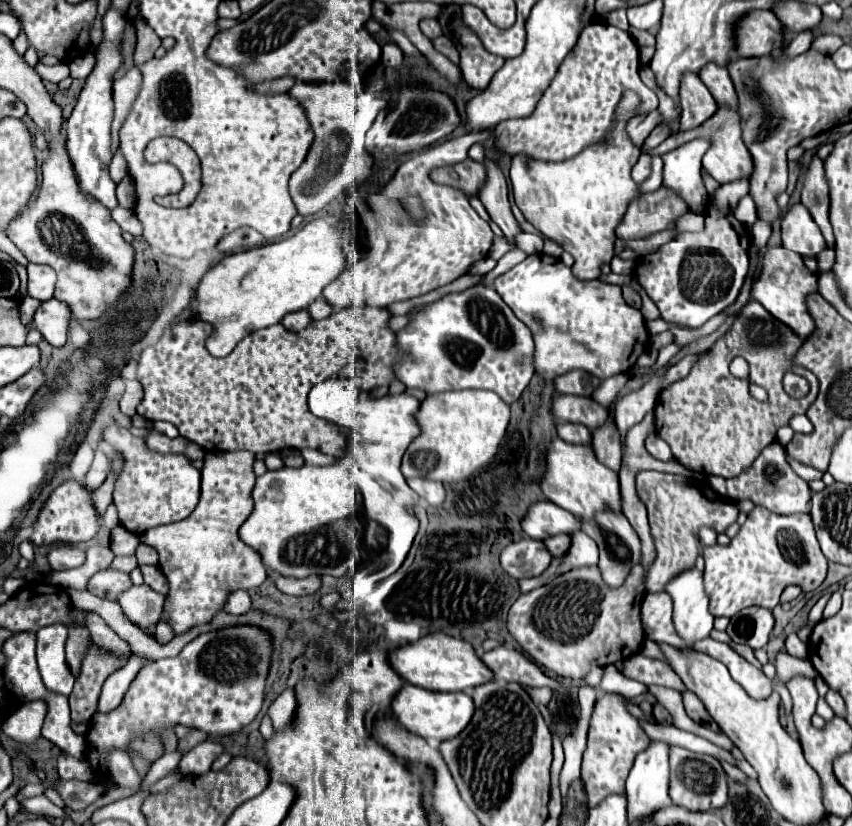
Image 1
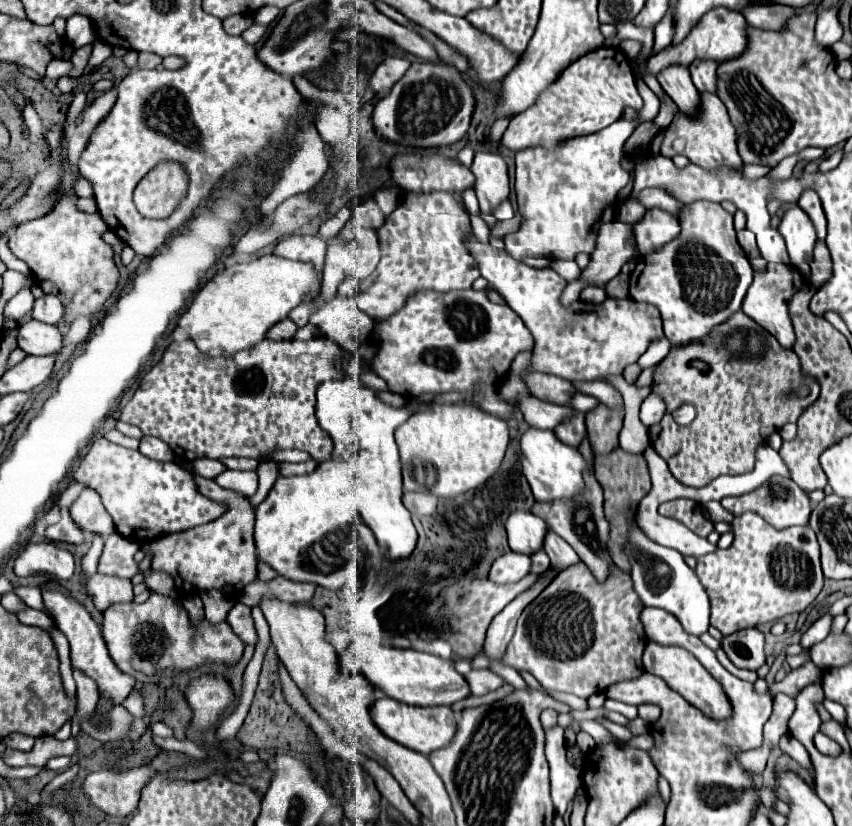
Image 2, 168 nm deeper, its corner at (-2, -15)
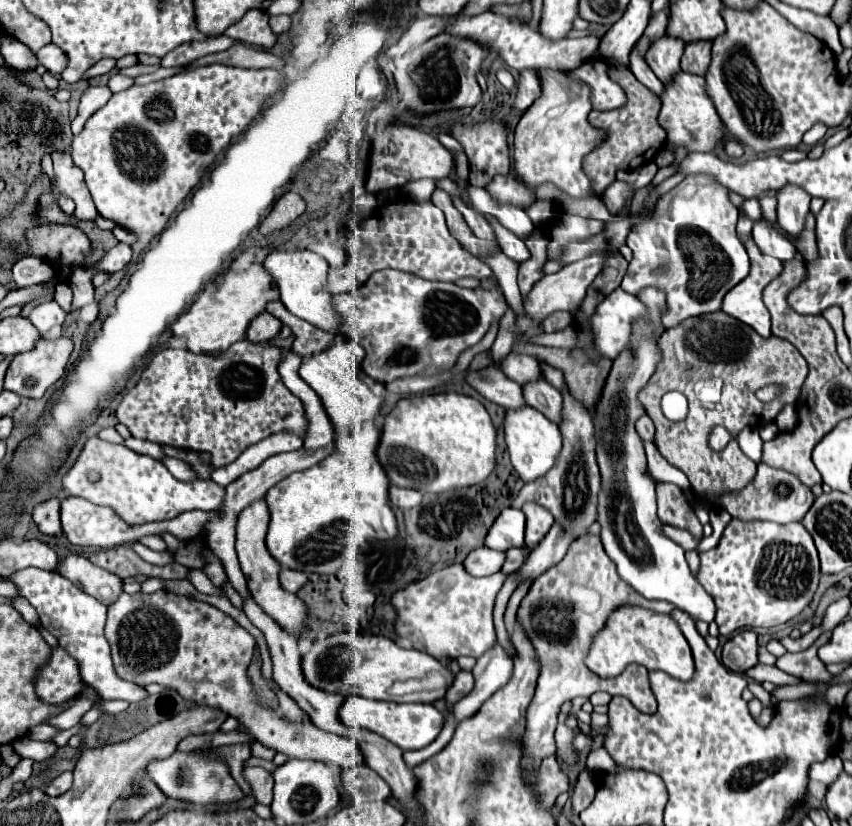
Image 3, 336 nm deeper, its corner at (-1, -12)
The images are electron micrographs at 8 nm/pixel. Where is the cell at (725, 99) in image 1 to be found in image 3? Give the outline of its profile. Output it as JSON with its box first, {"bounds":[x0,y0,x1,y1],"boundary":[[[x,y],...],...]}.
{"bounds":[681,45,711,77],"boundary":[[[685,45],[685,53],[681,59],[681,69],[685,73],[693,73],[703,77],[711,63],[711,45]]]}

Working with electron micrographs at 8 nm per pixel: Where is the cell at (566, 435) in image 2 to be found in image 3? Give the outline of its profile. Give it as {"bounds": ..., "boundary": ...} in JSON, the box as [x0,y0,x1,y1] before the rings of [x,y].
{"bounds":[523,381,563,425],"boundary":[[[539,381],[539,385],[525,385],[523,387],[527,403],[541,411],[547,419],[561,425],[563,421],[563,395],[547,381]]]}

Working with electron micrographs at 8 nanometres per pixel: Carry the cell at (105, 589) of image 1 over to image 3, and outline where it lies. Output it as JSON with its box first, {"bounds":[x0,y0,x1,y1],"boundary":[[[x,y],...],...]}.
{"bounds":[57,555,123,607],"boundary":[[[69,555],[67,559],[59,561],[57,573],[67,577],[71,583],[75,583],[85,593],[93,595],[97,601],[101,601],[107,607],[115,603],[117,597],[123,593],[121,577],[93,565],[89,559],[81,555]]]}

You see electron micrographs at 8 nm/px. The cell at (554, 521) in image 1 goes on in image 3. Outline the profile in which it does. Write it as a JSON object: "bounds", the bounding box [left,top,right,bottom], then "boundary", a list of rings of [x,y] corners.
{"bounds":[485,507,525,551],"boundary":[[[507,507],[497,517],[493,527],[487,533],[485,545],[497,551],[507,551],[511,547],[525,545],[525,515],[521,509]]]}

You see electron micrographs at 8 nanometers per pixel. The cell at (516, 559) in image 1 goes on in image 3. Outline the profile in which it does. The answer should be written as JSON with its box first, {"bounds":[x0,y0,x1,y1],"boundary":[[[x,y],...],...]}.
{"bounds":[465,547,505,577],"boundary":[[[481,547],[481,549],[475,549],[467,555],[465,569],[475,577],[487,577],[487,575],[493,575],[493,573],[499,573],[503,563],[505,563],[503,551]]]}

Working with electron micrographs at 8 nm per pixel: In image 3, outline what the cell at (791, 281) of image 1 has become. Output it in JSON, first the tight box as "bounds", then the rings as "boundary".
{"bounds":[721,241,783,337],"boundary":[[[747,241],[745,247],[747,247],[747,253],[749,253],[749,259],[751,259],[751,273],[745,277],[743,283],[735,285],[735,289],[731,289],[731,293],[727,293],[727,297],[723,299],[723,309],[721,311],[725,311],[731,317],[737,317],[739,321],[743,321],[747,325],[751,325],[761,337],[771,337],[773,335],[771,333],[771,317],[769,317],[769,311],[767,311],[767,307],[763,303],[763,289],[773,279],[777,279],[781,275],[783,263],[779,259],[763,255],[753,241]]]}

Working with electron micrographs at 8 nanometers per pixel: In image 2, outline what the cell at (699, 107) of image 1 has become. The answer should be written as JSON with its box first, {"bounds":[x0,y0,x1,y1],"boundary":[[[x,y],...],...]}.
{"bounds":[656,64,700,114],"boundary":[[[674,64],[672,68],[664,68],[664,72],[656,74],[662,90],[676,102],[680,112],[694,114],[700,104],[700,92],[692,84],[688,68]]]}

